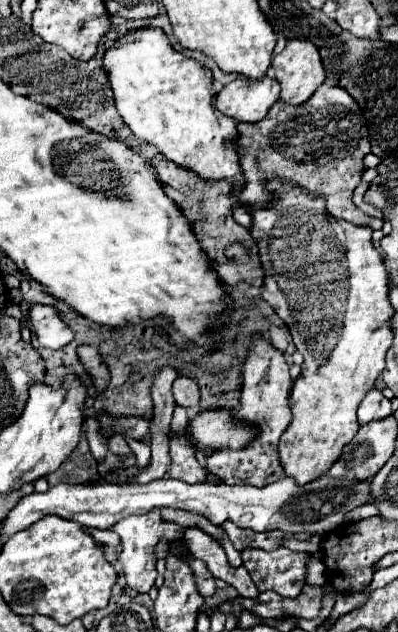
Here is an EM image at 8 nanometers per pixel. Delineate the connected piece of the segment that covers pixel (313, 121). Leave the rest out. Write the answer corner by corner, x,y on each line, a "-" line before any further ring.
324,83
306,103
298,107
278,101
262,121
238,123
238,131
240,165
248,181
244,191
238,195
242,201
252,207
268,207
272,199
266,189
266,181
282,177
296,181
312,193
324,195
332,217
382,229
382,219
368,217
352,201
352,193
362,181
362,173
366,169
364,157
370,153
370,141
366,137
364,117
360,121
360,107
344,89

